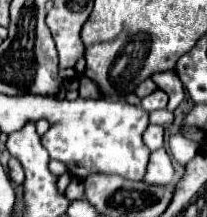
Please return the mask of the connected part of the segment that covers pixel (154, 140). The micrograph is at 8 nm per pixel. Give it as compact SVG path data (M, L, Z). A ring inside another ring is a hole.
M149 125L143 133L143 143L151 149L157 151L163 147L163 127L161 125Z

